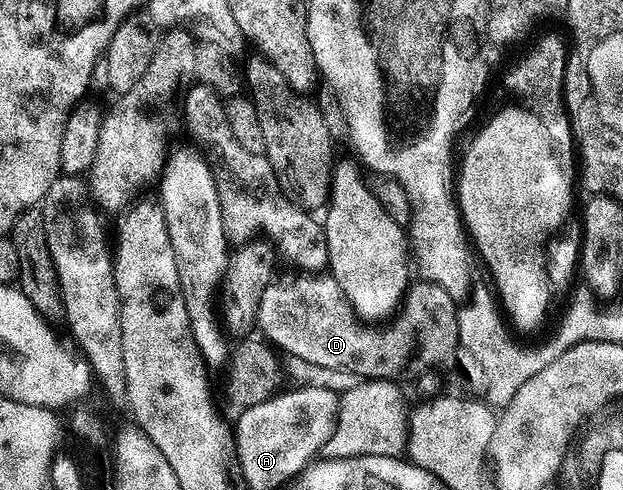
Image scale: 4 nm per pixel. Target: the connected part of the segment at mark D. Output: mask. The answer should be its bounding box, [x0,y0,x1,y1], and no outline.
[256,273,458,381]

